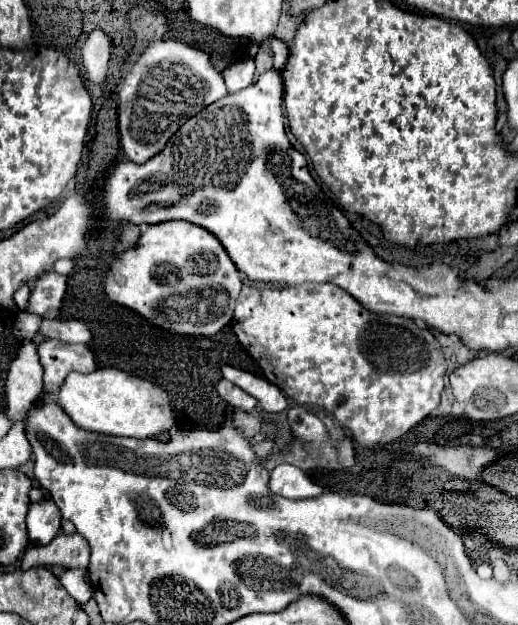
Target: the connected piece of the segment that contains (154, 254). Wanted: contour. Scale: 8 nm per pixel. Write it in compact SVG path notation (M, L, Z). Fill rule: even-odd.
M160 222L160 224L149 225L146 232L142 232L138 244L126 250L114 262L110 276L112 276L112 284L104 284L104 290L112 302L132 308L144 318L148 318L154 326L160 326L176 334L180 332L216 334L222 326L226 326L232 320L234 304L242 288L240 270L236 268L236 264L232 264L220 240L216 240L212 232L194 226L190 222Z

